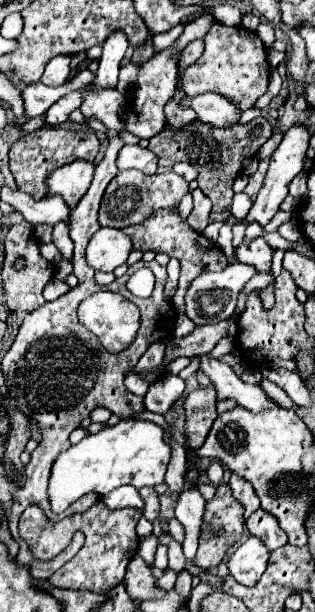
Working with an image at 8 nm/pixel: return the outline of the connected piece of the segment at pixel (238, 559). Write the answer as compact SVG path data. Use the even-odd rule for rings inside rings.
M249 536L249 540L243 542L227 562L231 576L245 586L257 584L267 568L269 554L271 552L263 548L263 542L257 536Z

